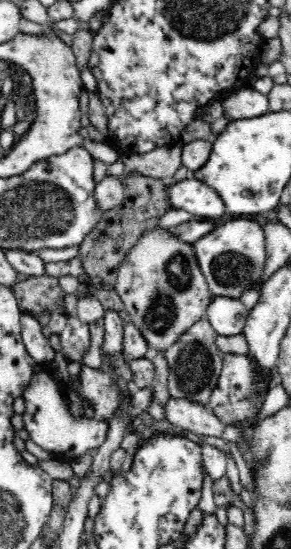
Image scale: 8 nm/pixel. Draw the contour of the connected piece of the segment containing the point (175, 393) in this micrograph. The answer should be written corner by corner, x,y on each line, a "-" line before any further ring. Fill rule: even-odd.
207,317
195,323
184,335
164,353
168,367
168,391
173,400
187,400
208,406
211,395
216,389
222,370
222,359
215,343
217,333

